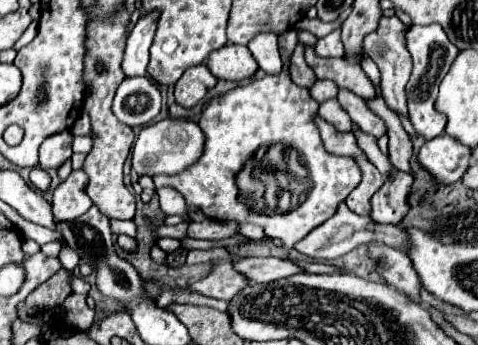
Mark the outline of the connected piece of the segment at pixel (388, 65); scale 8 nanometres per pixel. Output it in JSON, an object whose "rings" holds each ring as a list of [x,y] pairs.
{"rings":[[[380,16],[378,28],[364,38],[364,52],[378,64],[380,74],[382,74],[380,92],[382,92],[386,104],[394,112],[402,112],[402,114],[406,114],[404,88],[406,88],[410,70],[412,70],[412,58],[410,58],[410,52],[406,50],[406,32],[408,32],[408,24],[404,24],[398,16]]]}

